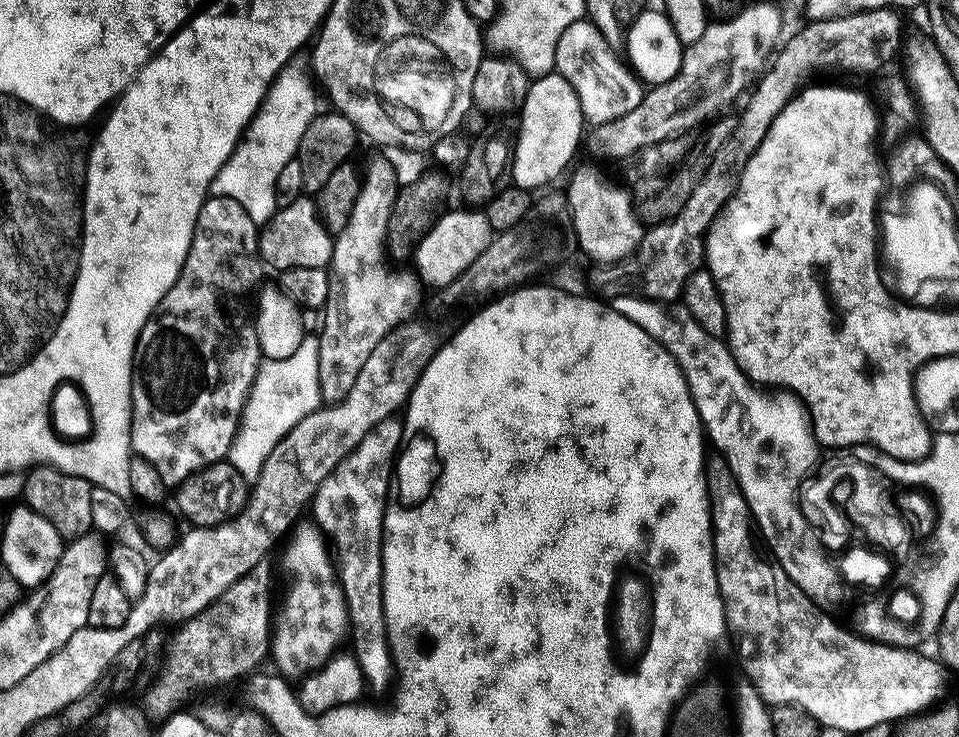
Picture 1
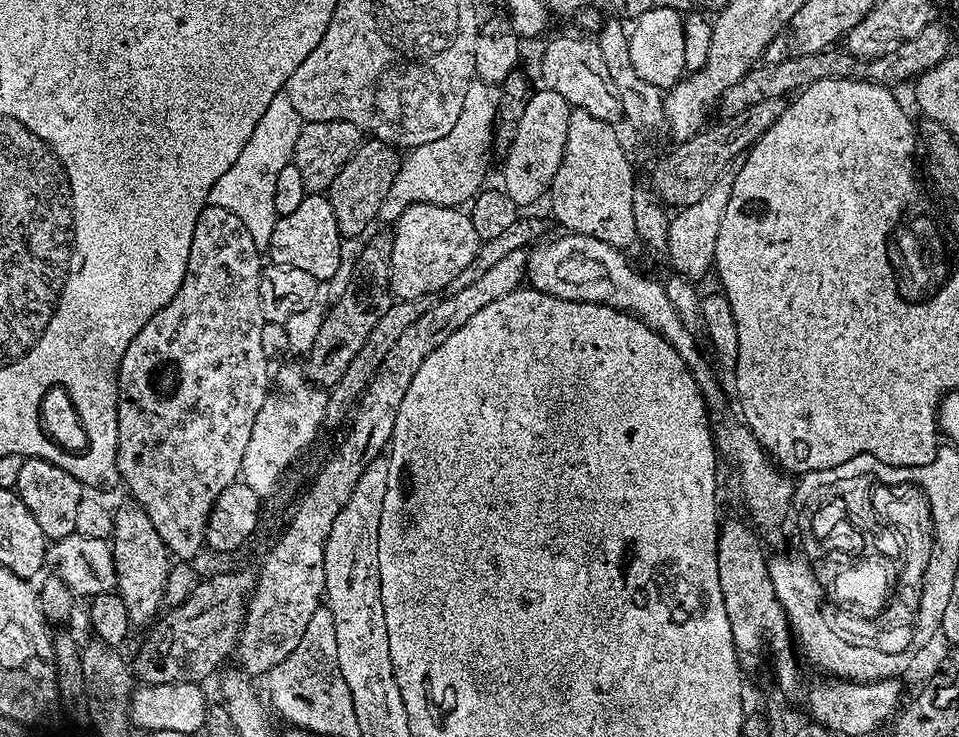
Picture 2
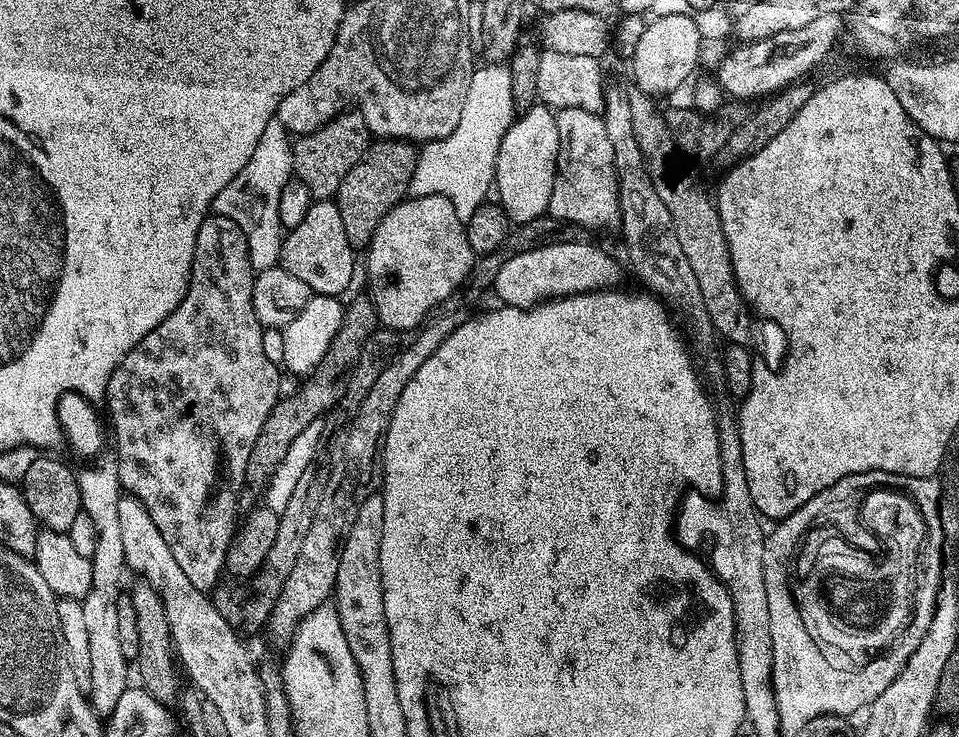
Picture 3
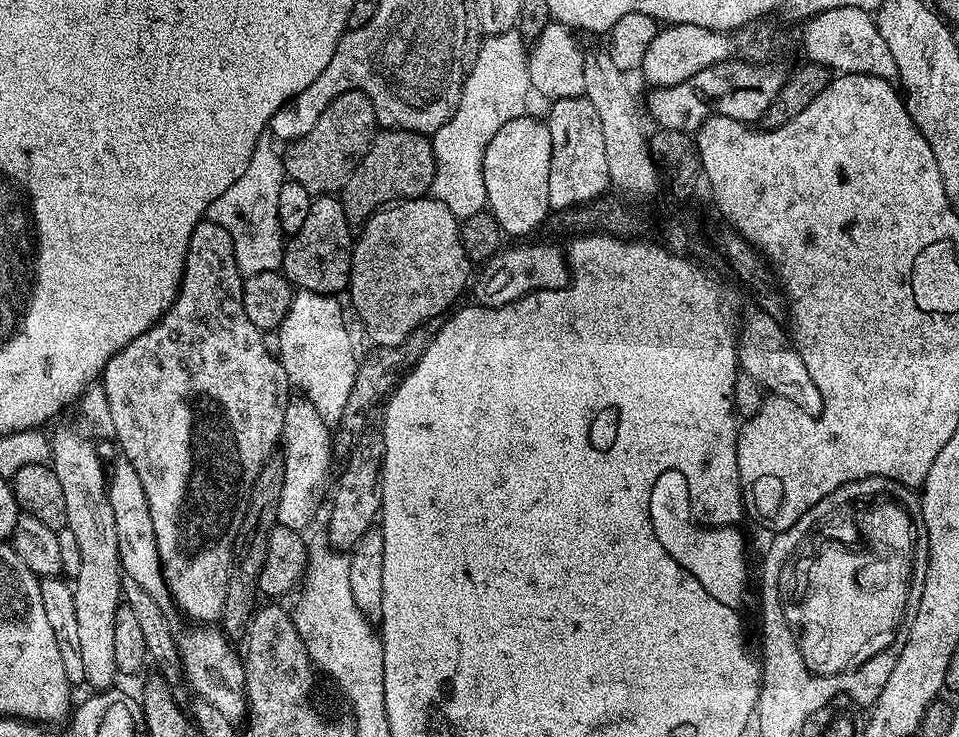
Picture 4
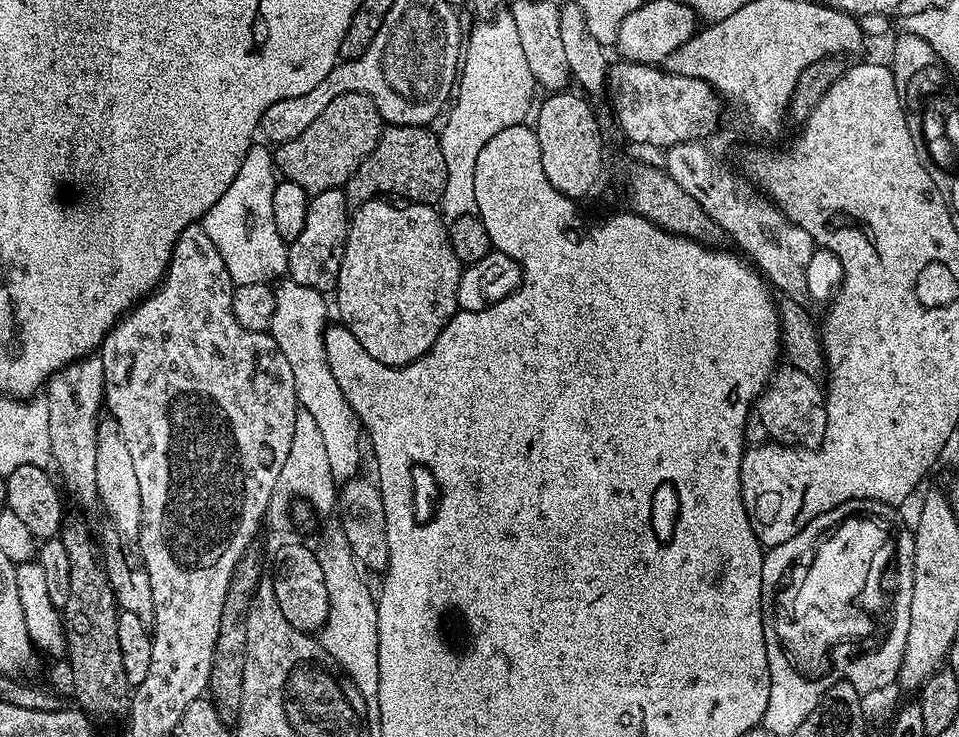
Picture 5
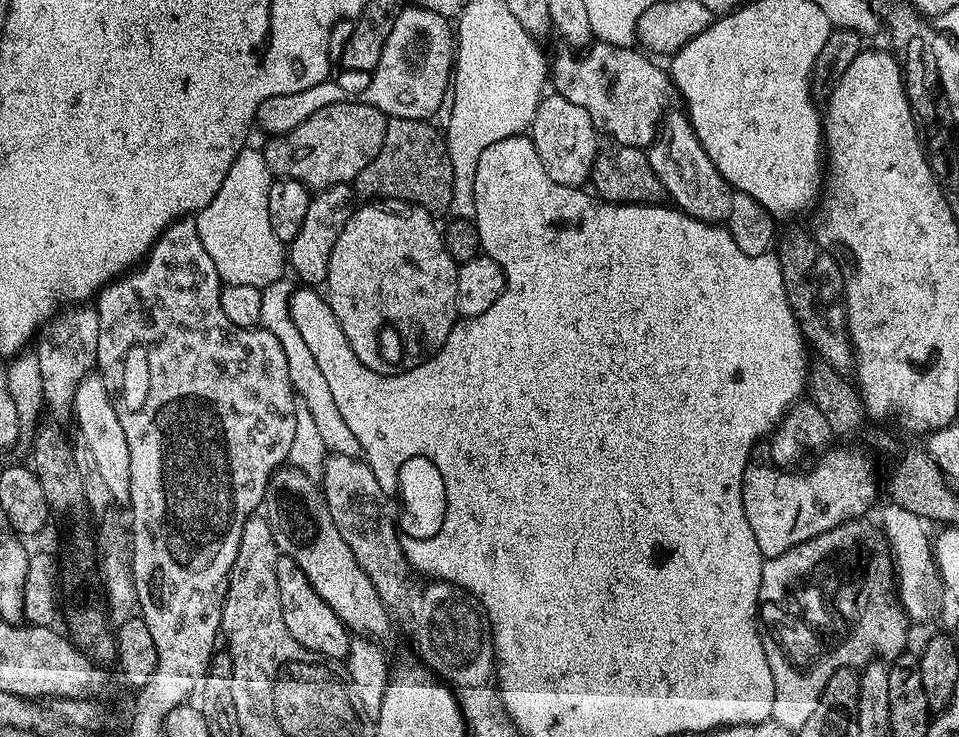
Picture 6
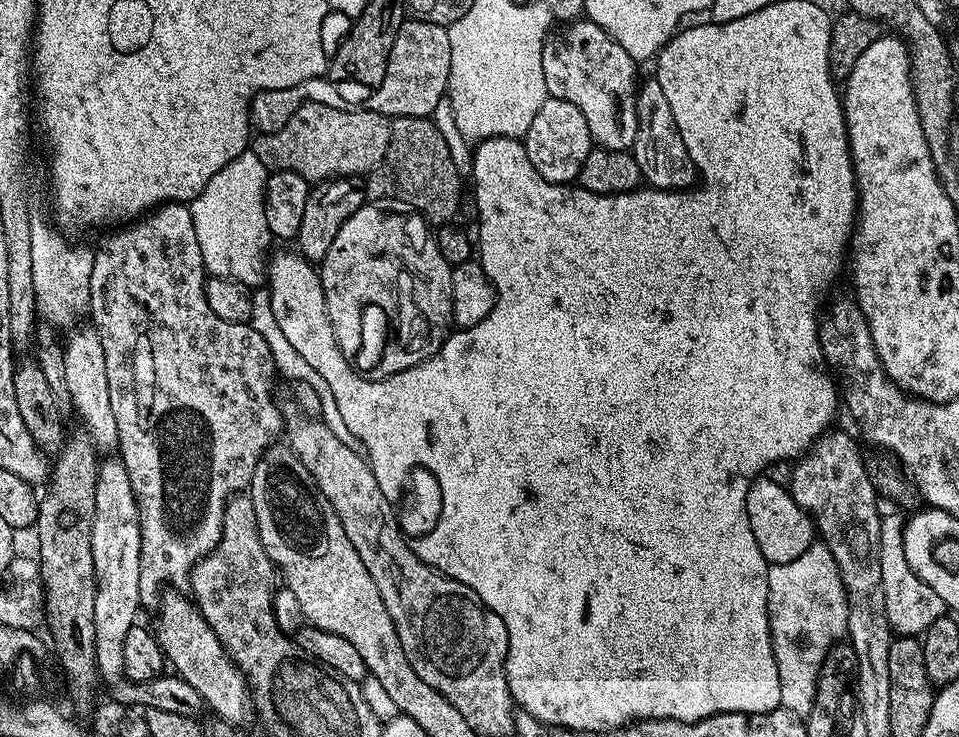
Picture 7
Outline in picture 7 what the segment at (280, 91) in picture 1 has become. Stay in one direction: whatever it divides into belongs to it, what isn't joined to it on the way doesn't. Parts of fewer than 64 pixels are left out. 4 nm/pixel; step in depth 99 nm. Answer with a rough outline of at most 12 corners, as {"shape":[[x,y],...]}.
{"shape":[[245,150],[190,202],[208,276],[260,286],[270,169]]}

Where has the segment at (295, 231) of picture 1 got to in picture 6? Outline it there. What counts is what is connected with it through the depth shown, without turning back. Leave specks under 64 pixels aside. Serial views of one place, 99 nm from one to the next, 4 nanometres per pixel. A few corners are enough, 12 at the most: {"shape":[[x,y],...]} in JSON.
{"shape":[[352,184],[312,196],[286,260],[304,286],[328,279],[354,211]]}

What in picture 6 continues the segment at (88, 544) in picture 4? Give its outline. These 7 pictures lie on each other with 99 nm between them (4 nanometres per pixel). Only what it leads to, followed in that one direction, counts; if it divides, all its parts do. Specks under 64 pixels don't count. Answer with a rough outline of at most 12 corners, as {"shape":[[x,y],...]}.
{"shape":[[61,311],[34,351],[45,407],[71,417],[78,386],[95,369],[98,314]]}

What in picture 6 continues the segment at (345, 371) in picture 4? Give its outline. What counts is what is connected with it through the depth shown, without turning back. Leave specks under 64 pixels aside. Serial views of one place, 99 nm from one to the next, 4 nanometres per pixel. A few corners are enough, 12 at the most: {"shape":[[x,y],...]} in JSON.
{"shape":[[294,284],[262,290],[261,325],[286,350],[290,382],[306,400],[327,451],[359,457],[288,305]]}

